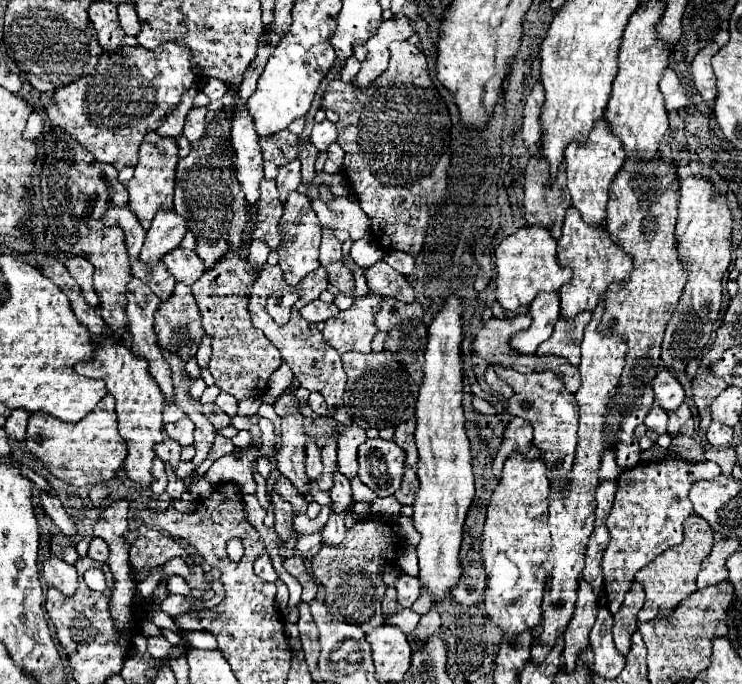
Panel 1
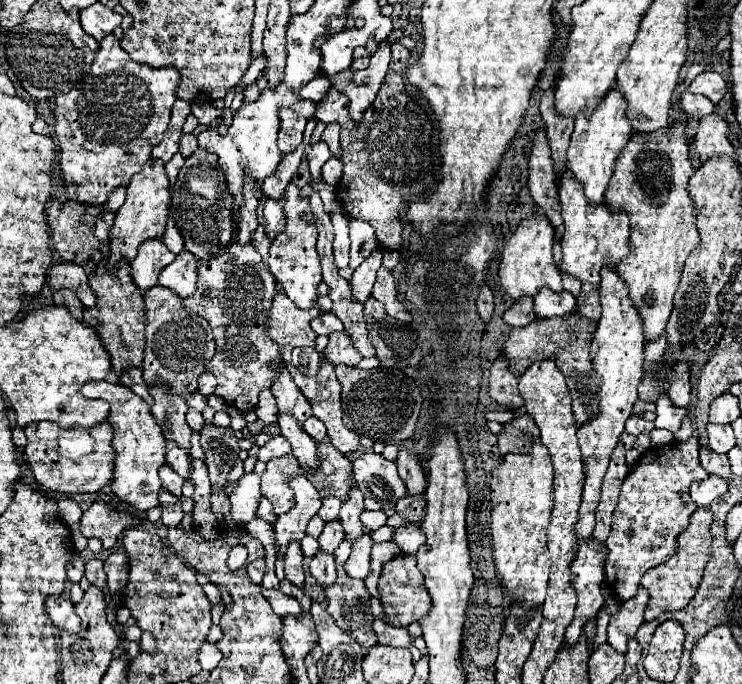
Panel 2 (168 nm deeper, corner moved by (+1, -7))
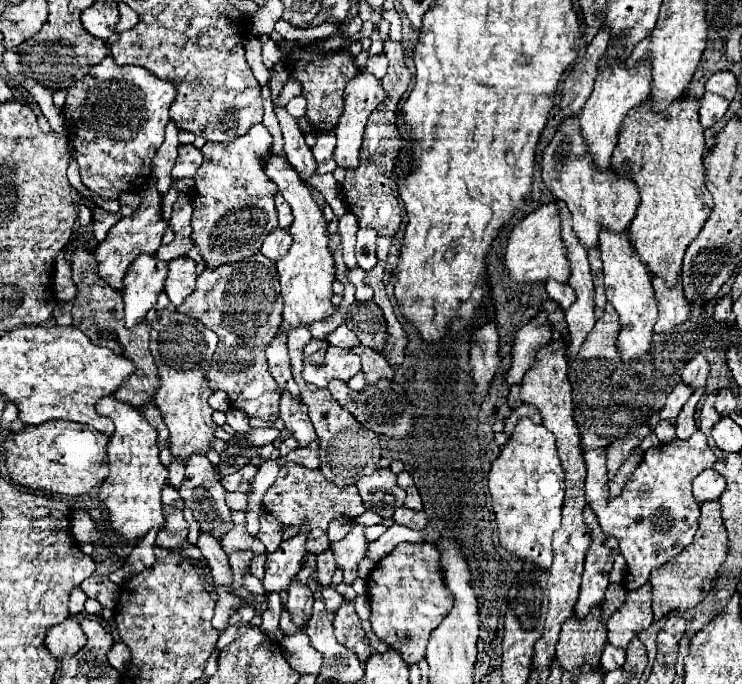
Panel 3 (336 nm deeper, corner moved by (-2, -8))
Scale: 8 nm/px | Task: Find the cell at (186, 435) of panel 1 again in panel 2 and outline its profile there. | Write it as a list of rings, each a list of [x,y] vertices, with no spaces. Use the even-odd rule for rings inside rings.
[[[167,442],[167,464],[173,466],[173,470],[177,470],[183,478],[189,476],[191,472],[191,458],[189,454],[185,454],[185,450],[181,450],[181,446],[173,446],[173,442]]]

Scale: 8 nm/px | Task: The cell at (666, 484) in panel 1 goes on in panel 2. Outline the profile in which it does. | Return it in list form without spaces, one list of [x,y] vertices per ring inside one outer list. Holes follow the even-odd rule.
[[[691,436],[687,442],[651,446],[629,472],[613,512],[605,562],[607,586],[621,602],[637,594],[639,580],[651,566],[665,562],[677,552],[677,536],[687,528],[689,516],[697,508],[689,498],[689,486],[705,478],[709,478],[709,474],[699,464],[697,436]]]

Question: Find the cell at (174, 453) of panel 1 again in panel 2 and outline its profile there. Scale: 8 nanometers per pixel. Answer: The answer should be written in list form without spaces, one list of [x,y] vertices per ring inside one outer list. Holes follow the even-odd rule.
[[[169,464],[161,466],[159,476],[161,476],[161,482],[163,482],[163,488],[165,488],[165,490],[169,490],[169,492],[175,494],[175,496],[181,496],[183,478],[181,478],[173,468],[169,468]]]

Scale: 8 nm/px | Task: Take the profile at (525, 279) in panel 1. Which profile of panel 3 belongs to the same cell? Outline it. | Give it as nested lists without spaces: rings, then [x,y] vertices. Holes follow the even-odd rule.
[[[556,203],[540,205],[512,229],[506,247],[506,267],[510,271],[510,277],[518,283],[540,279],[556,279],[560,283],[568,281],[570,267],[566,247],[560,237],[560,209],[556,207]]]

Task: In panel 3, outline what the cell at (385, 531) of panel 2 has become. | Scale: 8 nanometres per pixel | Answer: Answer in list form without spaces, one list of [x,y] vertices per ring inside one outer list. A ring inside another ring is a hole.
[[[356,525],[342,541],[332,543],[330,545],[334,557],[336,557],[336,567],[344,571],[344,583],[352,585],[356,575],[356,567],[358,561],[364,557],[366,549],[368,549],[368,541],[364,537],[364,527]]]

